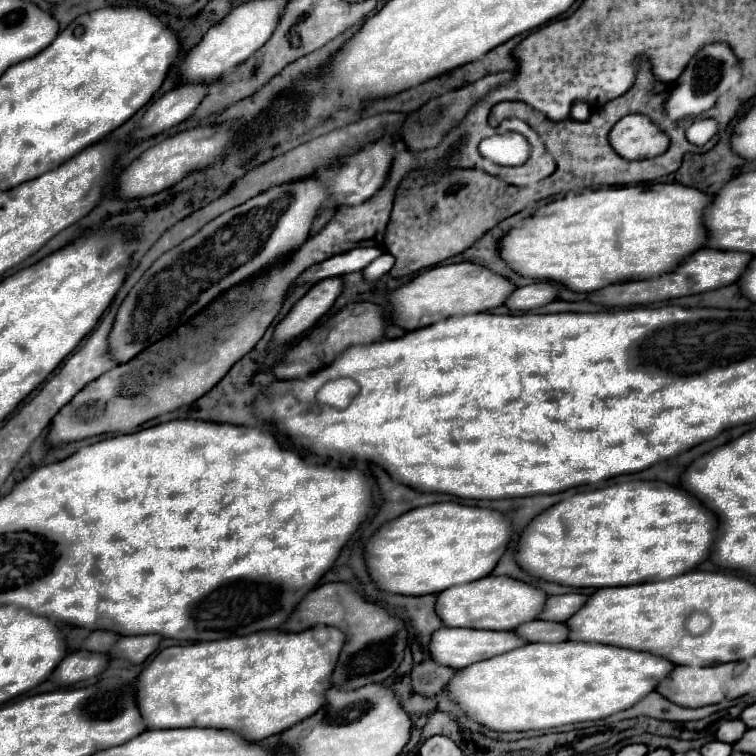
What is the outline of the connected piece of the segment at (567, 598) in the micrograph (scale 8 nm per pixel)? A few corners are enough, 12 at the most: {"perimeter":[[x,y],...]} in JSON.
{"perimeter":[[582,594],[548,596],[540,620],[566,622],[584,606]]}

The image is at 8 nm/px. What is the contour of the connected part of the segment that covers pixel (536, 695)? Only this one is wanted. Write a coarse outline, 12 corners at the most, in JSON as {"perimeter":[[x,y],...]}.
{"perimeter":[[524,644],[456,670],[448,698],[494,732],[602,720],[674,666]]}

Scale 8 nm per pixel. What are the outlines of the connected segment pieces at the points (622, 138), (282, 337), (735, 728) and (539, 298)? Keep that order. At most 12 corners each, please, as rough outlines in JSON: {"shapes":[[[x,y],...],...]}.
{"shapes":[[[622,118],[610,144],[626,160],[664,154],[670,138],[650,118]],[[340,278],[320,280],[278,324],[274,342],[312,328],[342,292]],[[724,720],[716,732],[720,742],[734,744],[748,728],[742,720]],[[550,282],[516,288],[506,298],[510,310],[534,310],[556,300]]]}

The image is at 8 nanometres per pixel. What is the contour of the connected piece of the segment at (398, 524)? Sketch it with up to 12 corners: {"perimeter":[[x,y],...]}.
{"perimeter":[[414,508],[364,546],[372,582],[424,596],[484,578],[512,524]]}

